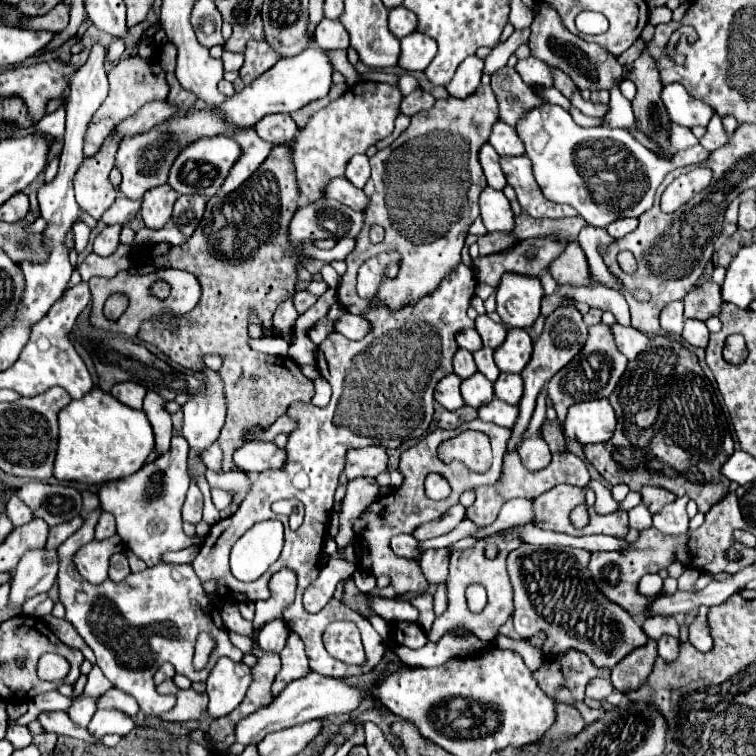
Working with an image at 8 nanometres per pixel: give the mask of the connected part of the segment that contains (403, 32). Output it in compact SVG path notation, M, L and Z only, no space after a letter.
M398 6L398 8L390 10L388 26L390 26L390 32L400 40L416 30L416 16L414 16L414 12Z

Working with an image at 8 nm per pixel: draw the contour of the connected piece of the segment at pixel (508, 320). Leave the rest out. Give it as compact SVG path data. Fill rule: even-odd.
M506 274L496 288L496 312L506 326L530 328L540 314L542 296L540 278Z

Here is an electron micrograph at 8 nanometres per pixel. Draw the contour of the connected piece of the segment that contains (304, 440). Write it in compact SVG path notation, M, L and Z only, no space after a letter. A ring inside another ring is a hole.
M460 264L452 276L448 276L440 288L416 304L402 308L400 312L390 312L384 306L370 310L372 330L362 340L348 340L346 336L334 332L318 346L316 366L322 378L326 378L332 386L332 400L326 408L318 408L312 404L290 404L286 416L292 418L298 426L288 434L286 444L286 464L280 470L266 470L260 472L236 510L234 516L216 522L210 528L210 534L200 544L200 552L192 562L194 572L198 574L200 582L216 582L216 594L222 600L230 602L258 602L270 596L268 580L274 572L282 566L290 566L296 570L300 584L296 592L296 600L292 604L292 618L284 618L286 624L302 638L306 644L306 656L310 660L310 668L318 674L330 678L346 678L370 672L382 658L384 646L380 634L372 628L372 624L360 616L358 612L346 608L340 600L330 598L330 602L318 614L310 614L302 606L304 590L318 578L320 572L320 554L322 542L326 534L326 522L332 512L334 492L338 488L338 478L344 468L344 454L348 448L364 448L372 444L380 444L384 448L396 448L408 438L422 438L432 422L434 414L434 386L440 378L452 372L452 356L458 350L454 340L456 332L464 328L474 328L474 320L470 320L467 310L470 298L476 290L476 276L474 272ZM282 498L298 498L304 500L306 516L298 530L290 530L288 522L278 518L270 506ZM262 520L280 520L284 522L284 550L280 558L262 574L262 578L244 584L230 574L228 554L234 542L256 522ZM336 620L350 620L358 626L362 634L362 644L366 652L366 662L362 666L350 666L332 658L324 644L322 632L328 624Z

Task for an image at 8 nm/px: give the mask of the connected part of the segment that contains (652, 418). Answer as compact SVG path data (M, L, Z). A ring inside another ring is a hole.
M668 336L652 338L650 346L636 360L628 362L624 376L610 394L610 404L618 416L614 436L606 444L584 446L588 462L604 476L604 480L610 484L628 484L630 490L636 492L642 490L642 486L666 488L676 496L692 498L702 514L730 492L730 480L720 472L734 450L730 422L694 352L678 342L670 342Z

